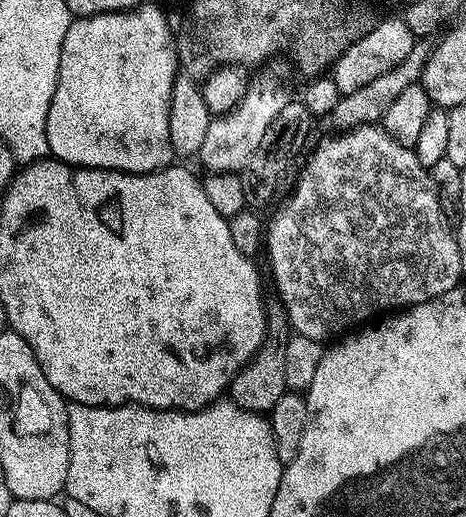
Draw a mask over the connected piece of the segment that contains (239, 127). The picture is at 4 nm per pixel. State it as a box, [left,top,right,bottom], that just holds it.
[197,76,289,174]

